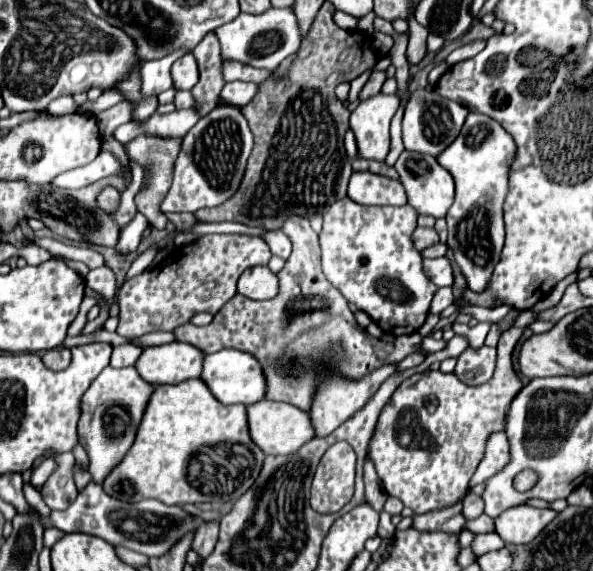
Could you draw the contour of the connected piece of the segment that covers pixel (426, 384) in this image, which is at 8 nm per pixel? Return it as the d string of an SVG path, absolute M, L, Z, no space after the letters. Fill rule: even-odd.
M512 327L510 331L500 335L498 341L498 363L492 379L484 385L468 387L456 379L454 373L440 373L440 371L422 371L414 373L412 377L404 379L390 401L384 405L376 431L370 439L370 457L376 465L376 473L382 481L382 487L388 495L398 497L406 507L410 507L416 515L428 513L432 509L442 509L448 505L454 505L468 489L468 481L474 475L480 459L486 451L486 441L494 431L504 431L504 421L508 407L512 399L520 393L524 383L518 379L514 365L512 365L512 353L516 343L520 341L526 327Z

